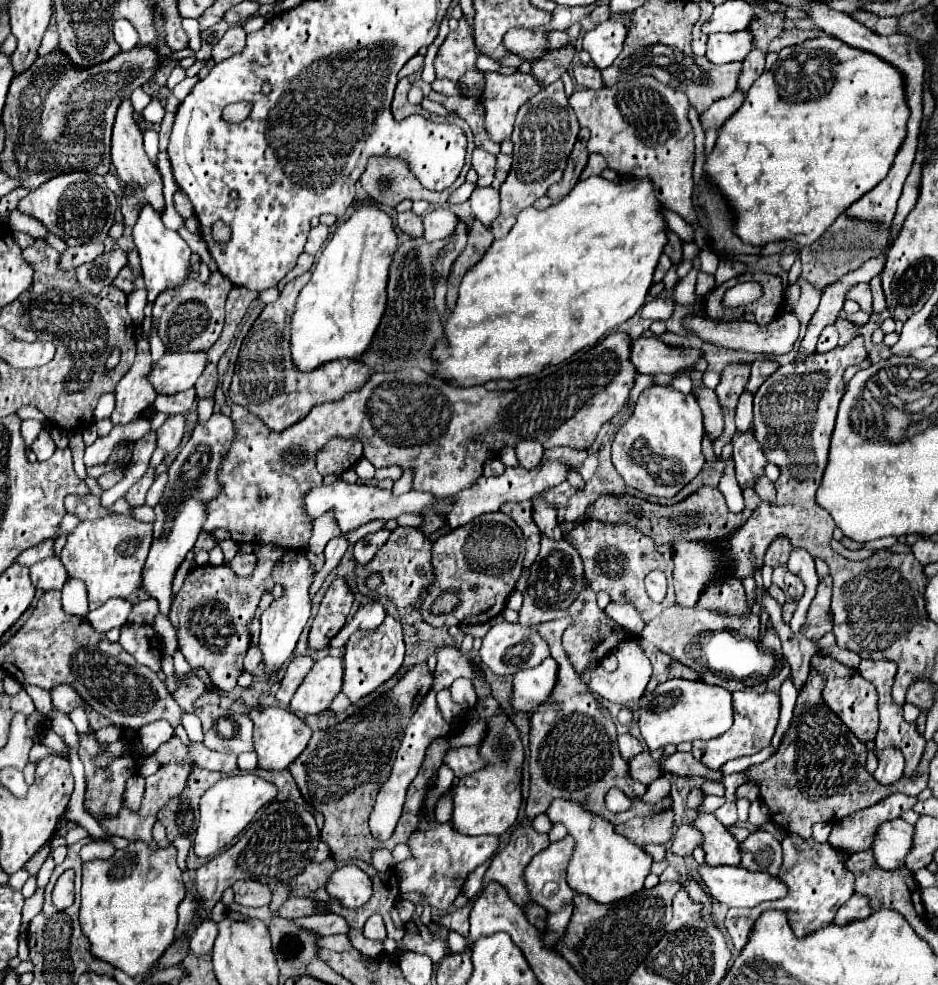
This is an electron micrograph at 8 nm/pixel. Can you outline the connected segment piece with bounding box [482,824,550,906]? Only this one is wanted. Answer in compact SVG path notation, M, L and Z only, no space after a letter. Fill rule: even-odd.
M520 824L512 832L506 848L502 848L492 858L490 868L484 874L482 886L486 886L490 880L496 880L508 890L510 898L518 906L524 906L526 902L530 902L530 896L528 896L528 890L524 884L522 872L528 866L528 862L532 860L532 856L536 856L548 844L550 844L548 834L536 832L530 824Z

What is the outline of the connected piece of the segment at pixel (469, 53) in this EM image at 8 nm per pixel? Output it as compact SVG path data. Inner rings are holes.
M460 18L458 28L446 36L436 54L436 78L448 78L452 82L458 82L468 70L476 68L478 56L480 54L474 44L472 26L466 18Z

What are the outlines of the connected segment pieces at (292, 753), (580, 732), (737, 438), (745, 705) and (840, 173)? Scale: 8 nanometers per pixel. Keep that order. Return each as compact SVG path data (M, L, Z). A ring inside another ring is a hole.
M244 706L248 718L254 722L254 752L258 754L258 766L264 770L288 768L306 748L312 730L292 712L280 706Z
M550 620L538 624L538 634L548 642L552 658L560 664L560 682L556 684L552 696L530 718L530 796L526 802L526 816L532 820L534 816L546 812L550 800L554 798L580 800L592 812L602 814L614 824L622 824L630 818L648 818L670 810L672 796L666 796L654 804L639 801L647 791L647 786L630 776L628 762L618 752L616 724L610 712L600 704L598 698L594 698L594 694L588 692L586 684L580 680L562 648L560 638L568 624L570 620ZM614 787L624 790L633 798L632 808L624 814L612 814L604 804L606 792Z
M752 428L748 432L736 430L730 444L732 444L732 458L736 462L736 480L740 488L754 488L756 480L764 476L764 466L768 464L762 444L756 440Z
M746 690L746 692L734 692L732 696L734 696L734 704L736 704L736 720L734 720L732 728L716 740L696 740L696 742L692 742L694 758L698 758L704 766L708 766L712 770L718 770L724 762L728 762L732 758L756 754L762 748L766 748L770 744L772 734L774 734L776 724L778 724L778 710L780 710L778 690L766 690L762 694Z
M824 34L824 36L810 38L810 40L804 40L796 46L786 46L780 50L774 66L770 70L766 70L752 84L752 88L746 94L744 104L720 128L718 142L716 142L712 154L706 158L704 170L708 172L708 176L712 176L712 184L718 184L720 192L724 192L724 196L728 196L728 202L732 204L732 208L736 208L736 220L738 220L736 222L736 234L746 244L764 246L768 242L778 242L778 240L796 240L800 246L806 246L806 244L812 244L814 240L818 240L822 236L822 232L840 214L844 214L844 210L852 202L856 202L860 196L870 192L888 174L888 170L892 168L892 162L900 150L900 144L904 142L908 116L910 116L910 108L908 108L906 98L904 98L904 76L898 68L894 68L892 64L888 64L886 60L878 58L872 52L852 48L838 38Z

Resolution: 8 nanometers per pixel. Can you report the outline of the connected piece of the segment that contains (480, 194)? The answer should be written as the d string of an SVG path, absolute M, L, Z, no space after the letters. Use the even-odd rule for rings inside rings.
M478 186L470 196L470 206L474 210L474 216L488 226L496 218L496 212L500 212L500 196L494 188Z

